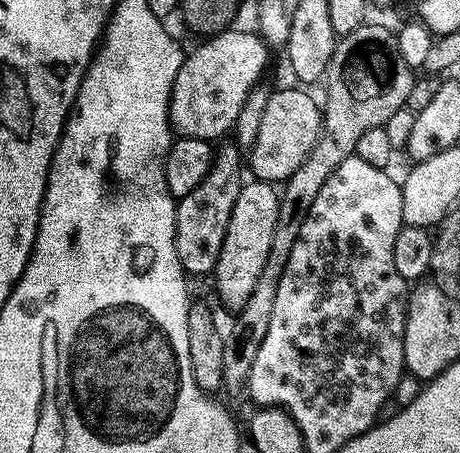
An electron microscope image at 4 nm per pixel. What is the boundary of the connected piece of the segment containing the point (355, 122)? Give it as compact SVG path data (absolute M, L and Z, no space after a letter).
M359 26L343 39L342 48L337 49L328 64L328 110L326 106L322 114L322 133L303 164L294 168L287 182L283 183L278 220L274 224L274 240L270 240L266 268L262 268L262 276L258 276L254 292L239 313L240 339L236 346L229 345L224 351L225 387L243 387L252 370L254 356L266 336L266 330L270 328L274 296L278 296L278 280L282 280L282 272L286 272L286 260L290 260L290 252L294 252L294 240L298 240L298 232L302 232L302 224L310 212L310 204L314 204L314 196L322 190L322 184L330 178L338 164L355 155L360 137L370 132L370 128L384 127L394 112L408 105L410 88L416 83L417 75L396 51L393 38L393 31L388 31L384 26Z

